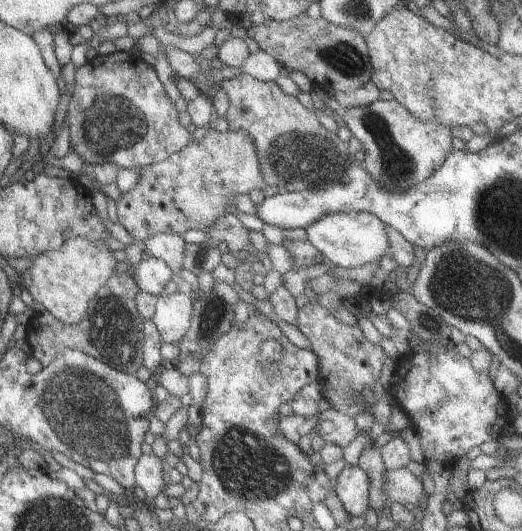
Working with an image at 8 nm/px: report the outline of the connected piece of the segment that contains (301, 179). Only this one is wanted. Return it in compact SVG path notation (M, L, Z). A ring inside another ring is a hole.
M243 73L233 79L225 79L219 86L229 98L229 108L225 118L232 131L245 130L258 149L260 166L264 180L269 186L277 186L284 191L303 191L312 187L329 187L345 175L351 164L352 151L348 143L342 142L336 134L336 127L324 120L315 109L309 109L296 98L282 92L275 81L261 81Z

